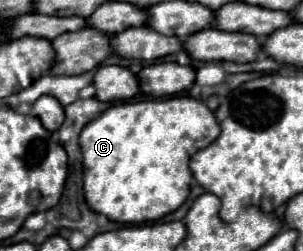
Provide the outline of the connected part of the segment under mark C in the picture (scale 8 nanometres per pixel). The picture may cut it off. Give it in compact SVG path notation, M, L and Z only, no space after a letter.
M172 96L160 100L140 100L114 104L88 122L80 134L84 164L84 196L88 206L106 218L122 224L144 224L160 220L178 210L190 192L190 156L208 148L220 136L220 124L208 106L192 96Z

